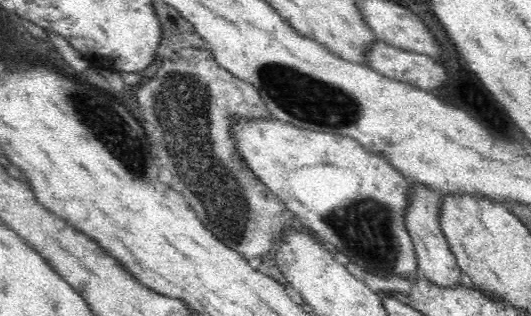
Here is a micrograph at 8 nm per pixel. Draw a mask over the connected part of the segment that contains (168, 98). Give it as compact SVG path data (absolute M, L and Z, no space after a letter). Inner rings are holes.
M186 48L177 51L174 57L164 60L156 76L143 80L135 93L140 113L146 115L144 119L150 125L150 129L146 131L148 139L150 143L160 145L160 163L172 175L172 189L188 200L214 237L230 246L230 249L241 253L244 259L263 259L272 254L276 239L282 235L284 228L297 224L296 218L238 155L234 138L230 134L231 125L235 124L238 118L274 118L260 92L251 83L224 69L208 48ZM196 73L212 73L212 77L196 77Z

